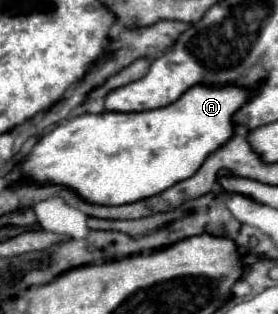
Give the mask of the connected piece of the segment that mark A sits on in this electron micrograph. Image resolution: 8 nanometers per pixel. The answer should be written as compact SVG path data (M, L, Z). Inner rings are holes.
M194 85L190 87L178 101L142 113L86 113L80 117L72 117L66 123L60 123L46 135L42 135L32 151L22 159L24 177L36 183L56 183L66 185L76 191L88 203L98 205L126 205L156 193L166 191L168 187L192 177L198 171L198 165L206 161L210 153L226 145L234 135L234 113L246 105L252 97L252 91L240 85L224 85L224 87L206 87Z

